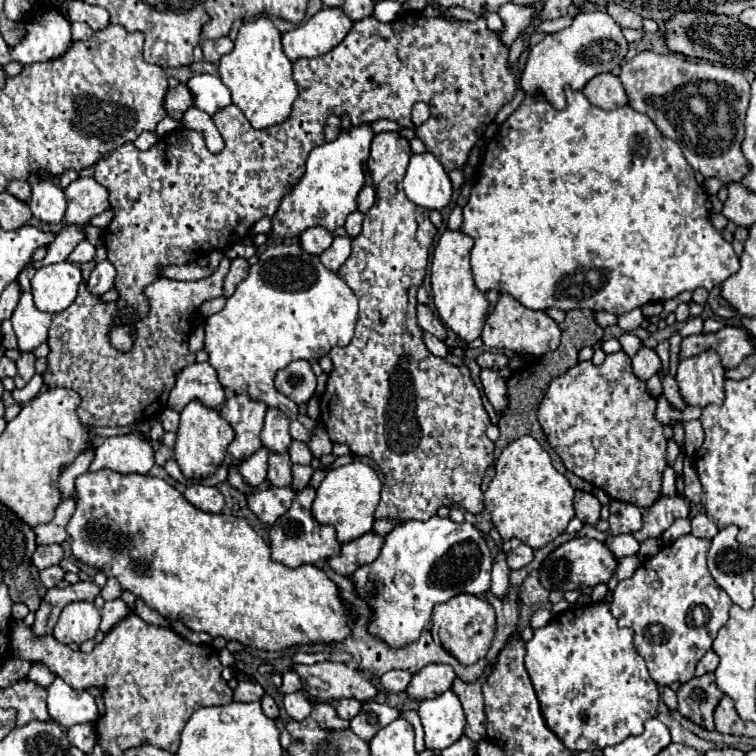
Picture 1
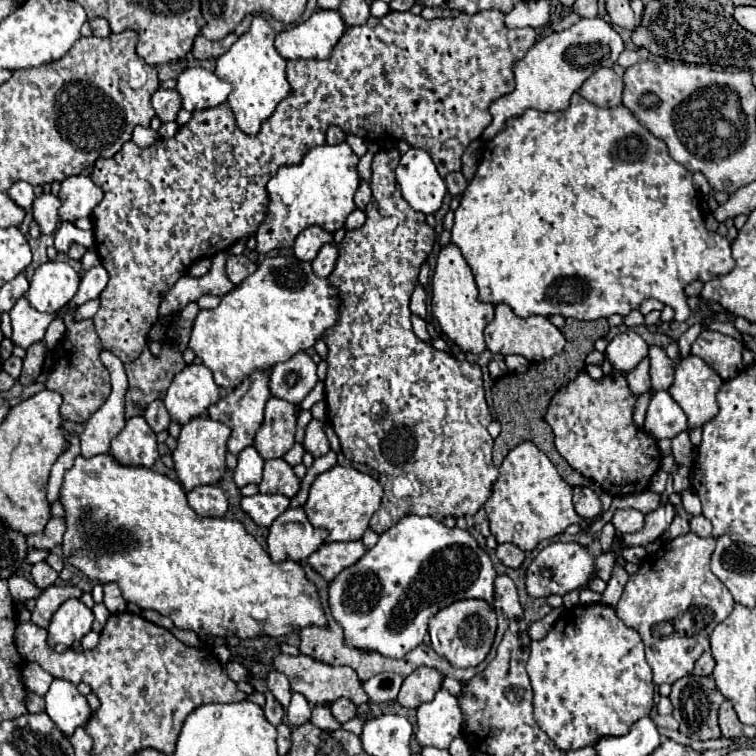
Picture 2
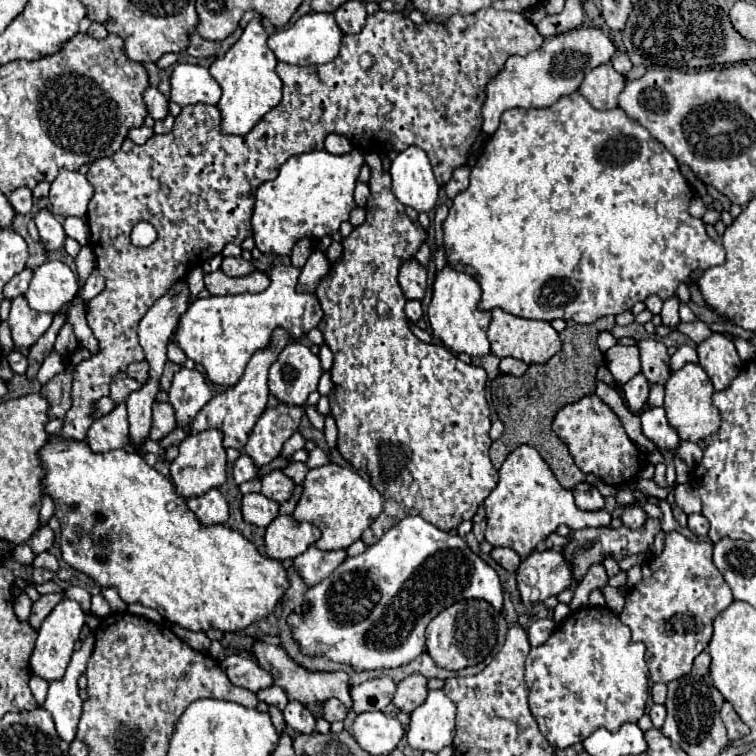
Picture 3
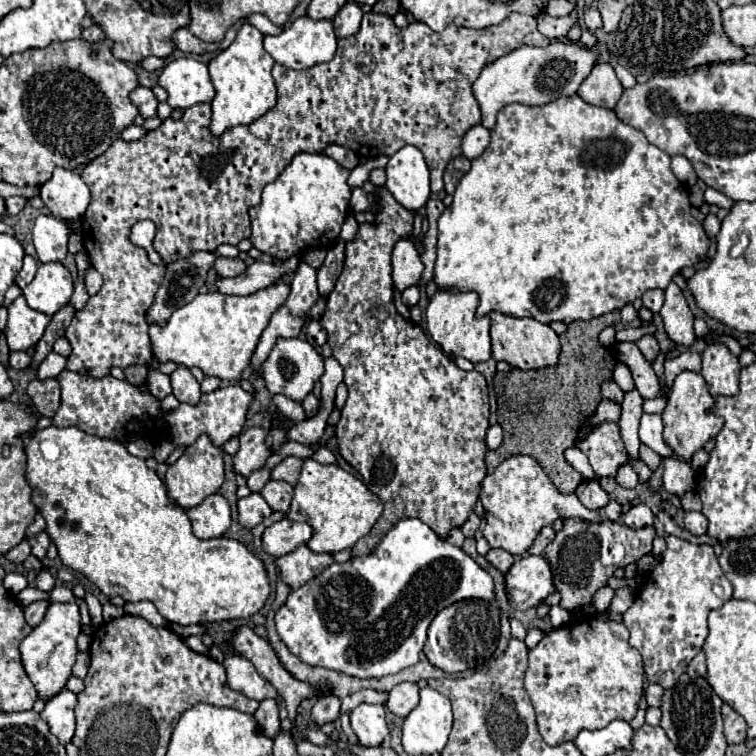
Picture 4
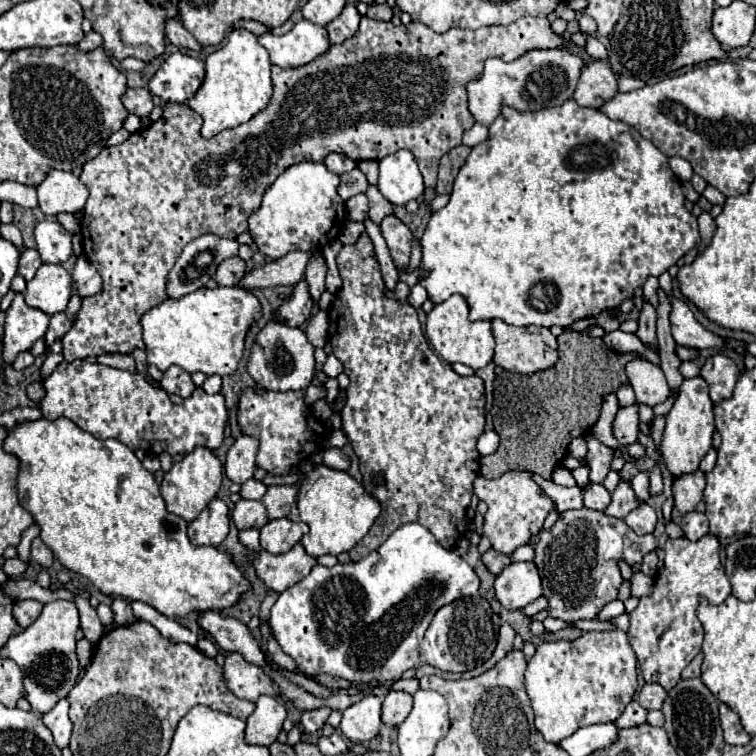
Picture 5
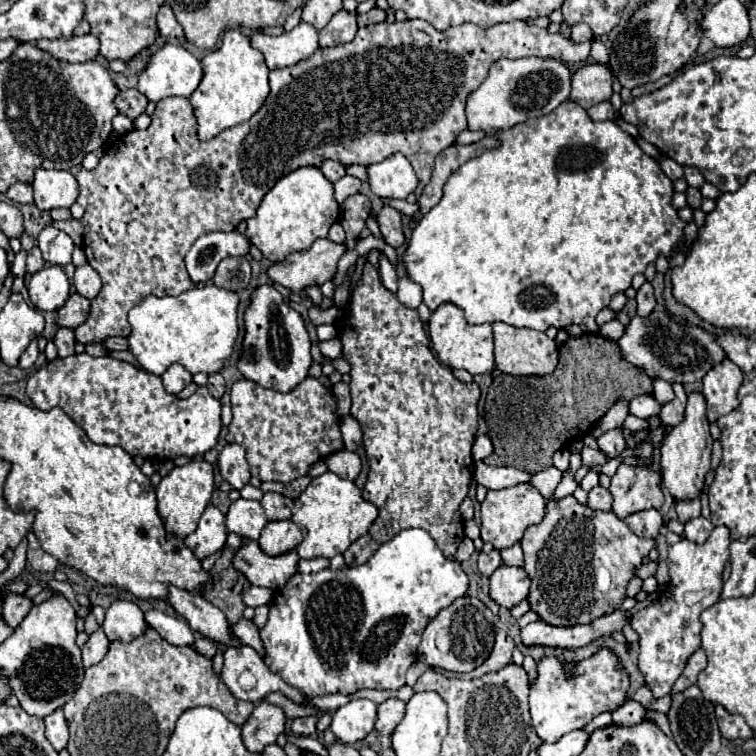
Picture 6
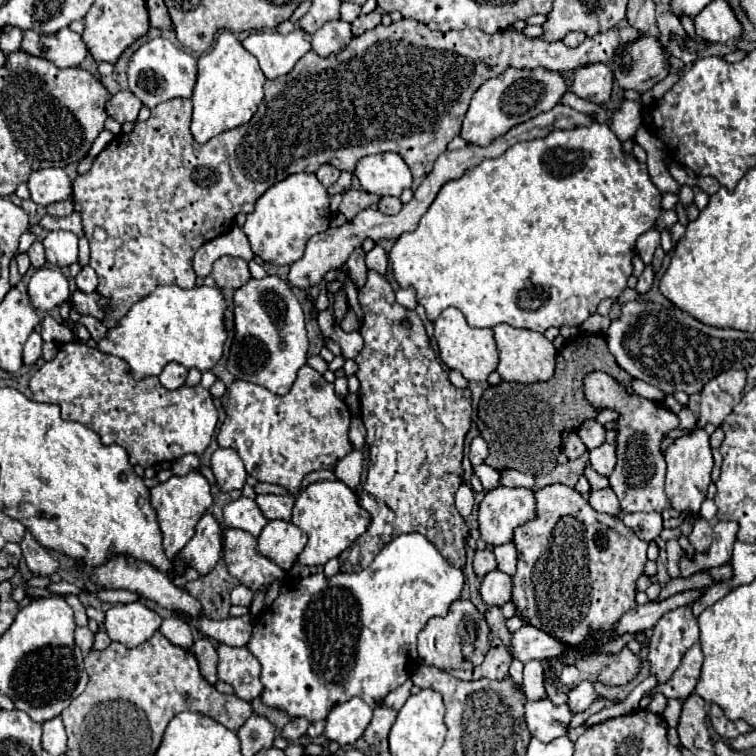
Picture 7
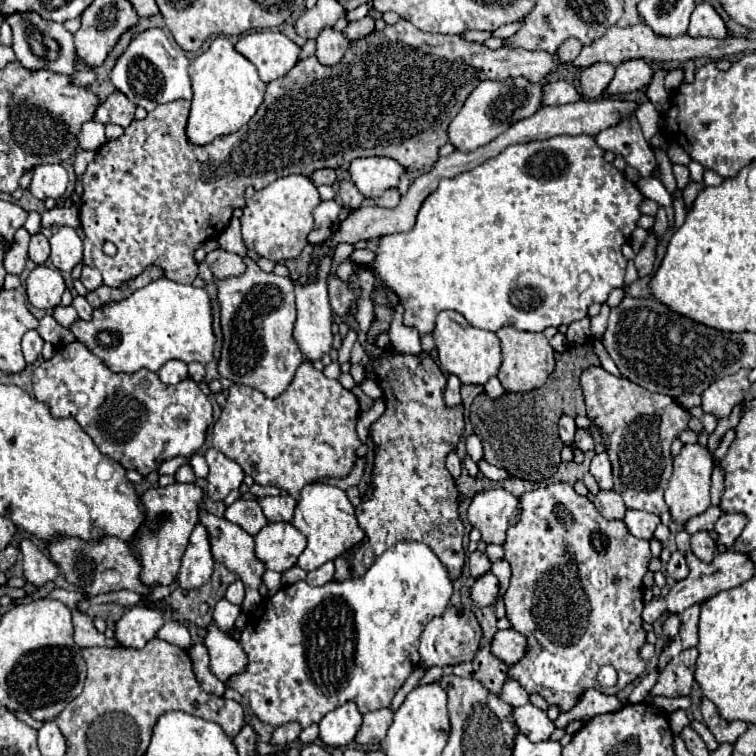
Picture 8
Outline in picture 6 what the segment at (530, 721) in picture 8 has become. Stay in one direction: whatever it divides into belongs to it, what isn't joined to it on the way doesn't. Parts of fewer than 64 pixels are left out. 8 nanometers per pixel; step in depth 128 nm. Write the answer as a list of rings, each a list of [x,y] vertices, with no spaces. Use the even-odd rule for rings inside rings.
[[[600,650],[588,660],[582,660],[572,672],[572,680],[566,678],[566,668],[556,658],[544,658],[538,662],[538,678],[530,686],[530,714],[536,734],[544,742],[558,742],[566,732],[584,728],[600,712],[614,712],[626,700],[628,674],[618,670],[618,658],[610,650]]]

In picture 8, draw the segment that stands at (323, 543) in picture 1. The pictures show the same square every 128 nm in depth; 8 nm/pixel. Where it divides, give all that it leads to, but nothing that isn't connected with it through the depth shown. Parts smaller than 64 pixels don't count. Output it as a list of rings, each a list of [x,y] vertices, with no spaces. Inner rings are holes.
[[[288,522],[266,524],[256,536],[256,558],[266,570],[284,572],[292,568],[306,548],[306,536]]]

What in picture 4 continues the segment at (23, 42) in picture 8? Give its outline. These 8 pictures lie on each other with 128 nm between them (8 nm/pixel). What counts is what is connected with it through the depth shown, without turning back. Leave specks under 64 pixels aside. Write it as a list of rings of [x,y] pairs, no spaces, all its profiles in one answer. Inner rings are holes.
[[[94,24],[94,26],[90,26],[90,28],[86,28],[86,30],[82,32],[82,38],[84,38],[86,42],[102,42],[106,36],[104,36],[102,28]]]

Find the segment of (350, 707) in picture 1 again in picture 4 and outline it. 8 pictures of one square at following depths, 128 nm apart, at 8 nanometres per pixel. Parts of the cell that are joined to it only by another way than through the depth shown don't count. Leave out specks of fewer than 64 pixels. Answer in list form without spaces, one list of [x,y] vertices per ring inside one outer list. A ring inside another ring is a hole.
[[[322,696],[312,706],[310,718],[318,726],[322,726],[326,722],[334,722],[338,718],[338,714],[340,714],[340,700],[336,696]]]

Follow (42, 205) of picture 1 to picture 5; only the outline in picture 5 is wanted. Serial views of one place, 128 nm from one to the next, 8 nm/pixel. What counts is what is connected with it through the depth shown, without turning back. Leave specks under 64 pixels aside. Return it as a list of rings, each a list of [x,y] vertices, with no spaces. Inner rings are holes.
[[[44,220],[34,230],[38,252],[42,262],[50,264],[62,264],[72,256],[72,244],[70,244],[70,232],[66,232],[58,222]]]

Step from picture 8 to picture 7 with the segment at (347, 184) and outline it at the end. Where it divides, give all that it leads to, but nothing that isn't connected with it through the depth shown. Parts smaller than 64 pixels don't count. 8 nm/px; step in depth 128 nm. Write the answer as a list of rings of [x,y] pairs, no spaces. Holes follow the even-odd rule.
[[[348,188],[344,194],[342,194],[342,204],[340,204],[340,212],[352,220],[360,210],[364,208],[370,208],[372,205],[377,204],[380,197],[374,194],[368,194],[364,190],[354,190],[354,188]]]

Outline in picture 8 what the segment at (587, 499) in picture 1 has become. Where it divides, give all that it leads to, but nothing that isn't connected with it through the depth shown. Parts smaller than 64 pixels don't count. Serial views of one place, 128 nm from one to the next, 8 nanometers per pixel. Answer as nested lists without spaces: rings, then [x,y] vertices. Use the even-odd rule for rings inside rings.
[[[608,490],[608,492],[598,492],[596,494],[596,500],[594,500],[594,506],[598,508],[598,512],[606,518],[606,520],[624,520],[626,516],[626,506],[624,506],[624,500],[618,492],[614,490]]]

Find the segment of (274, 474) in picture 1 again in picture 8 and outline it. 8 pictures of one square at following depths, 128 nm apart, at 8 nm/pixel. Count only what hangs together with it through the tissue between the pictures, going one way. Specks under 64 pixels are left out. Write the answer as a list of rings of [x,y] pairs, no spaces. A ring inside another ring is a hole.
[[[250,493],[241,495],[246,500],[256,500],[268,522],[290,522],[294,508],[296,508],[296,500],[290,494],[278,494],[278,496],[266,496],[266,498],[256,499]]]

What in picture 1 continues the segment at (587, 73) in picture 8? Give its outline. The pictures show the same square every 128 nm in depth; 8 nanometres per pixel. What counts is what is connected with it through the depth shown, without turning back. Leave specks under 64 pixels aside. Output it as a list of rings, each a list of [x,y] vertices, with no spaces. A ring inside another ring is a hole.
[[[604,72],[594,76],[582,90],[582,94],[598,108],[602,110],[614,110],[618,106],[626,106],[628,98],[624,92],[624,86],[618,76]]]

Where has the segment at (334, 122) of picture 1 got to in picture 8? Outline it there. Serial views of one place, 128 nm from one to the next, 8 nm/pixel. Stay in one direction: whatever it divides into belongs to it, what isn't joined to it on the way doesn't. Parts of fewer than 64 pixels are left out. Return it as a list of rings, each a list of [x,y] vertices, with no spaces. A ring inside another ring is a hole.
[[[322,168],[322,170],[316,170],[310,180],[320,186],[320,184],[334,184],[336,182],[336,172],[332,168]]]

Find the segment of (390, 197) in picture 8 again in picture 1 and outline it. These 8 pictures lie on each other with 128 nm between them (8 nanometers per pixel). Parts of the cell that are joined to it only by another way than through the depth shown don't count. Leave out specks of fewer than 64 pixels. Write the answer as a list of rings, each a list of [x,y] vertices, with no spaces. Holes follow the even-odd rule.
[[[418,304],[416,306],[416,318],[418,318],[418,324],[422,330],[428,330],[430,334],[434,334],[436,338],[444,340],[446,338],[446,328],[444,324],[440,322],[440,318],[434,316],[434,312],[426,306],[426,304]]]

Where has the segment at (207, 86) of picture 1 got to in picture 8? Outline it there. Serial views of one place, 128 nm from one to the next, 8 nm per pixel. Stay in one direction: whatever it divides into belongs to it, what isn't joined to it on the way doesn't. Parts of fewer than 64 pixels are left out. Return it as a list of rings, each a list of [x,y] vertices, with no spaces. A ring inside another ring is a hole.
[[[150,28],[144,32],[138,32],[132,36],[126,50],[116,58],[116,64],[110,70],[110,82],[116,90],[120,90],[130,102],[136,106],[142,106],[144,110],[154,110],[158,104],[174,102],[174,100],[190,100],[192,98],[192,86],[188,78],[188,64],[182,48],[172,46],[164,30]]]

